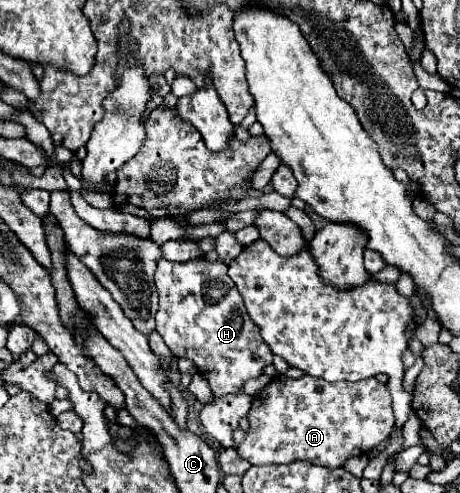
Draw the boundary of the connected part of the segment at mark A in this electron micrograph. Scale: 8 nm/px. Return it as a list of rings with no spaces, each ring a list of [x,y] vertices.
[[[275,376],[263,390],[253,396],[253,404],[249,410],[249,434],[237,446],[241,458],[251,464],[289,464],[295,460],[309,460],[319,466],[339,468],[349,458],[367,456],[375,446],[379,446],[391,432],[395,424],[391,394],[387,384],[377,378],[361,380],[361,382],[325,382],[323,378],[301,376]]]

